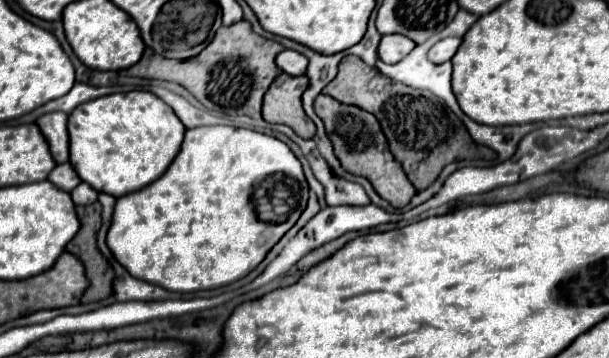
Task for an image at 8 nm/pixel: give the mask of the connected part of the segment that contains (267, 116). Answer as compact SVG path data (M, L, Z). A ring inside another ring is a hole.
M280 73L280 75L274 79L274 83L270 85L268 93L264 95L264 107L262 107L262 117L264 117L264 121L268 121L268 123L284 123L284 125L292 127L292 129L294 129L300 137L304 137L304 139L314 137L316 127L314 127L314 123L306 117L306 113L304 113L304 109L302 109L302 93L306 91L306 87L308 87L308 77L306 77L306 75L294 77L294 75L288 75L288 73Z

